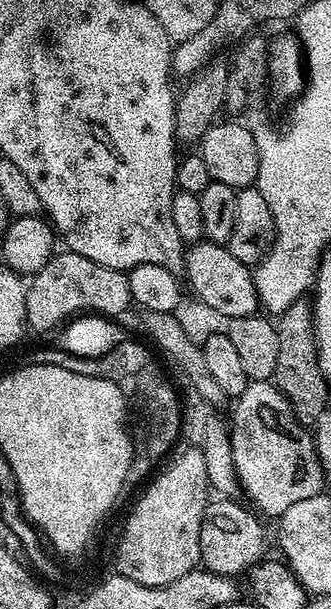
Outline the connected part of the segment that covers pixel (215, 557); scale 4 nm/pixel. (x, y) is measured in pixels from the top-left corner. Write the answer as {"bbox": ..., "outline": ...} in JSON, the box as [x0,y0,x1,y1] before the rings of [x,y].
{"bbox":[200,500,265,576],"outline":[[[212,500],[205,508],[200,533],[200,560],[203,569],[216,574],[240,576],[240,573],[243,575],[251,571],[252,567],[265,557],[264,526],[259,522],[261,519],[251,509],[243,510],[238,502],[236,500]]]}

